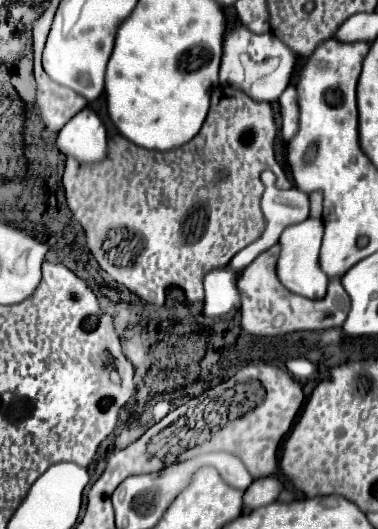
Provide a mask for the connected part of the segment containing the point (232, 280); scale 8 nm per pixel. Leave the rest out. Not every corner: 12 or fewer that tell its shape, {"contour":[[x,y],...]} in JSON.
{"contour":[[230,266],[204,278],[204,316],[240,308]]}

